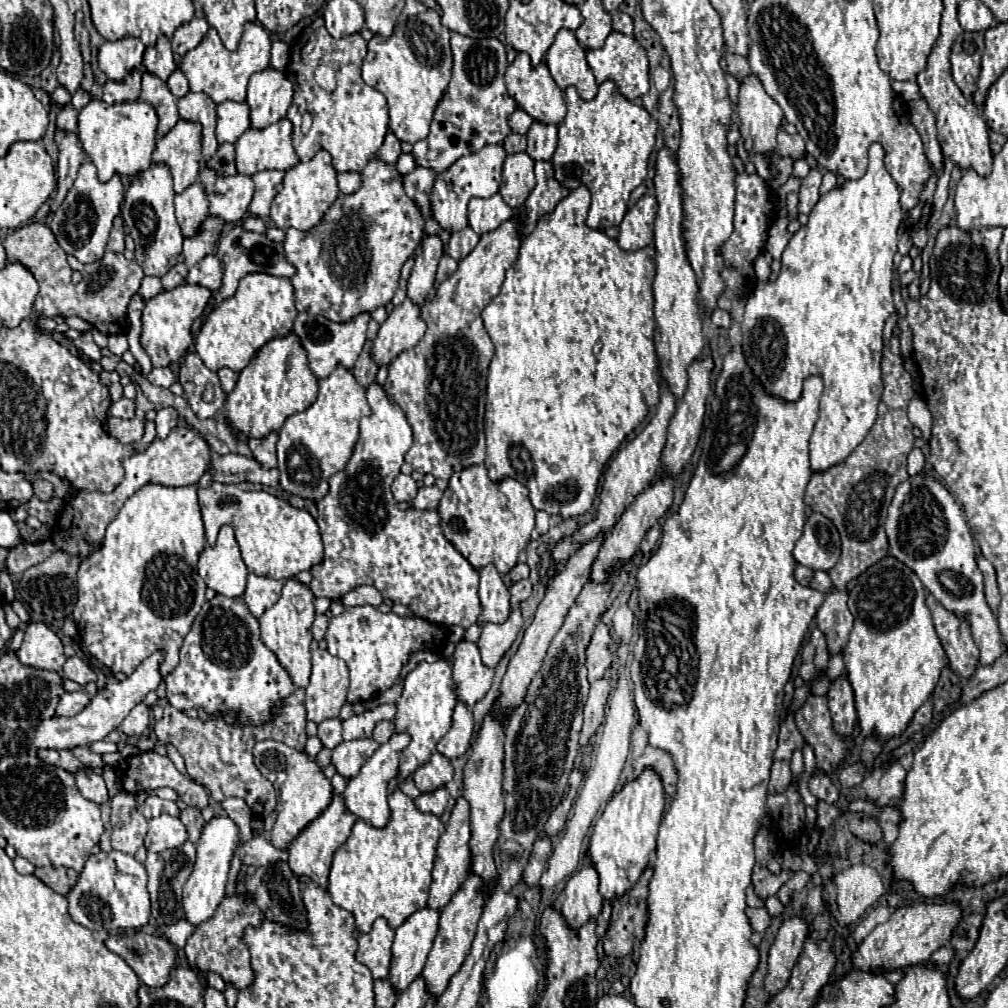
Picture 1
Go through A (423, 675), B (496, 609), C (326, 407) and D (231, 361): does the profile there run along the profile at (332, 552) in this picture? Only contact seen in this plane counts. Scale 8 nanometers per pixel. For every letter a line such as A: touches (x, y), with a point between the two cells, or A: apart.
A: apart
B: touches (478, 597)
C: touches (354, 447)
D: apart

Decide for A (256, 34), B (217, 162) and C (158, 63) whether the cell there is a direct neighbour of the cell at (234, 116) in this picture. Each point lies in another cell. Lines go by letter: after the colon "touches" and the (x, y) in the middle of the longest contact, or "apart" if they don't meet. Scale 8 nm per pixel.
A: touches (232, 100)
B: touches (227, 142)
C: apart

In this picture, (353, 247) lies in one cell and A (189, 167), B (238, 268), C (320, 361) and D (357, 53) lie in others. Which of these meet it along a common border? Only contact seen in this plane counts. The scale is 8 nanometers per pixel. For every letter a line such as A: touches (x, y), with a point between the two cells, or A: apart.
A: apart
B: touches (289, 261)
C: touches (331, 319)
D: touches (367, 164)

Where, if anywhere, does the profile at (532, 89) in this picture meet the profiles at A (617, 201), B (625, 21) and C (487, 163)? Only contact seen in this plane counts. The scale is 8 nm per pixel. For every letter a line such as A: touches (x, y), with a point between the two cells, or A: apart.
A: touches (565, 108)
B: apart
C: apart

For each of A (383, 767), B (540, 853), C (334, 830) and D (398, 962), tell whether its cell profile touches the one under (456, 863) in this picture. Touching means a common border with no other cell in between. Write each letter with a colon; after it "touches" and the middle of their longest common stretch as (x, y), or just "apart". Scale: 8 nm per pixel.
A: apart
B: apart
C: apart
D: touches (433, 907)

